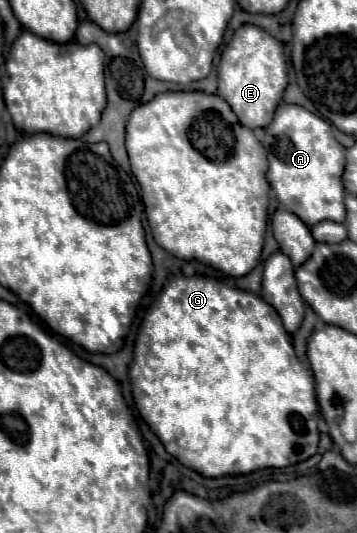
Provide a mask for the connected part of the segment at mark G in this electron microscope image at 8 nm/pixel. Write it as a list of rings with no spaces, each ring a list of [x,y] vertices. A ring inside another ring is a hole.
[[[173,276],[173,278],[169,278],[169,282],[165,284],[157,302],[149,308],[149,312],[139,328],[139,334],[135,340],[135,356],[133,356],[133,364],[129,368],[129,378],[131,378],[131,392],[133,392],[135,406],[137,406],[139,414],[143,416],[143,420],[149,424],[149,428],[163,442],[165,450],[171,456],[175,456],[181,464],[189,466],[191,470],[195,470],[207,478],[249,474],[249,472],[263,470],[263,468],[283,468],[283,466],[303,462],[303,460],[311,458],[313,454],[317,454],[319,406],[317,406],[317,396],[315,396],[313,372],[307,370],[295,356],[295,350],[291,344],[291,334],[285,332],[275,308],[253,292],[231,288],[231,286],[223,284],[221,280],[205,278],[205,276],[193,276],[193,278]]]

